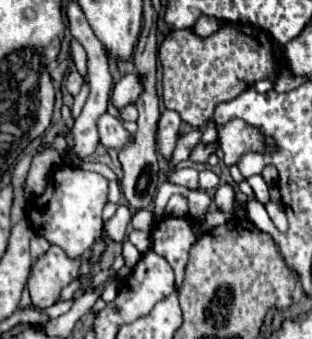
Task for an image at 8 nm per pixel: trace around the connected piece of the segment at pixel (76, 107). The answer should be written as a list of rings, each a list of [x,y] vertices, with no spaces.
[[[85,81],[85,83],[83,83],[83,87],[81,87],[81,91],[79,91],[79,95],[75,97],[73,107],[71,107],[71,115],[73,115],[73,119],[77,119],[77,117],[79,117],[79,113],[81,113],[81,109],[83,109],[83,105],[85,105],[87,95],[89,95],[89,83]]]

